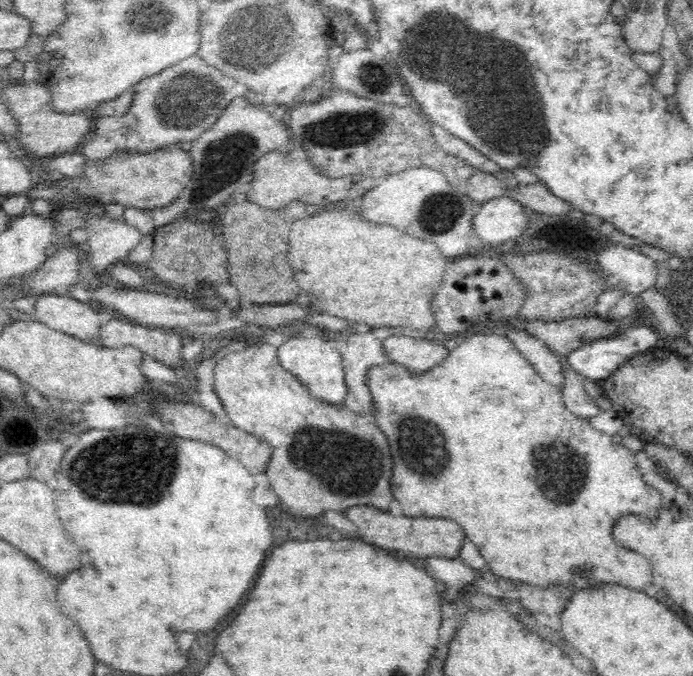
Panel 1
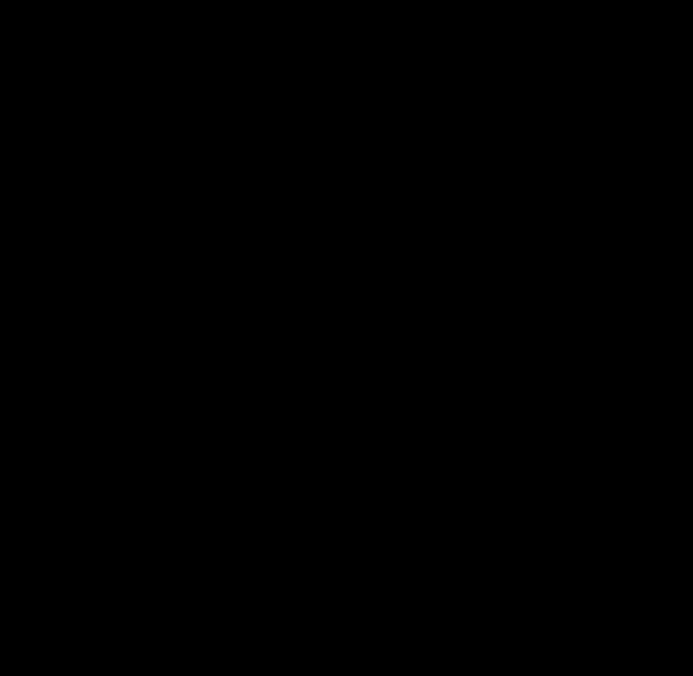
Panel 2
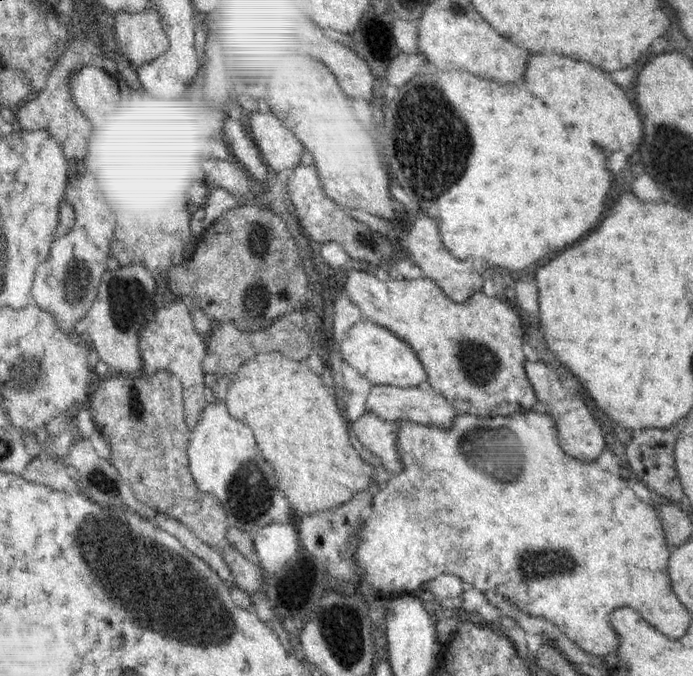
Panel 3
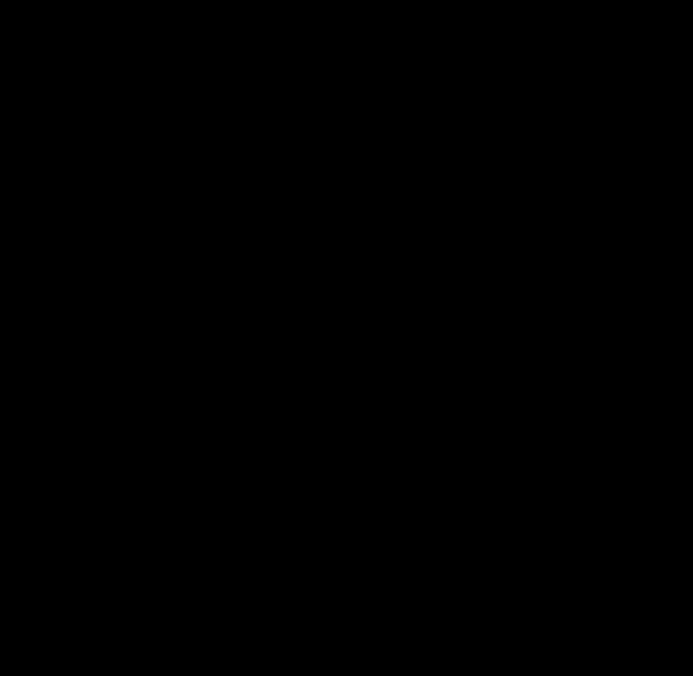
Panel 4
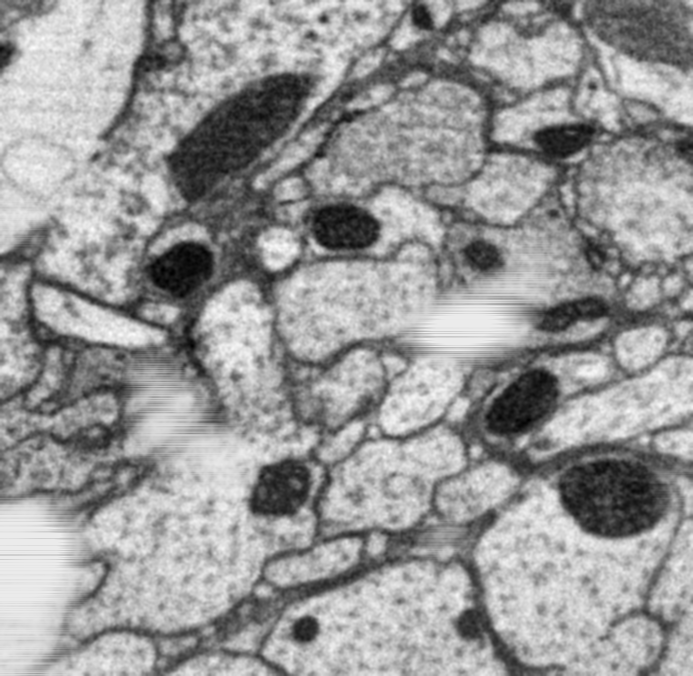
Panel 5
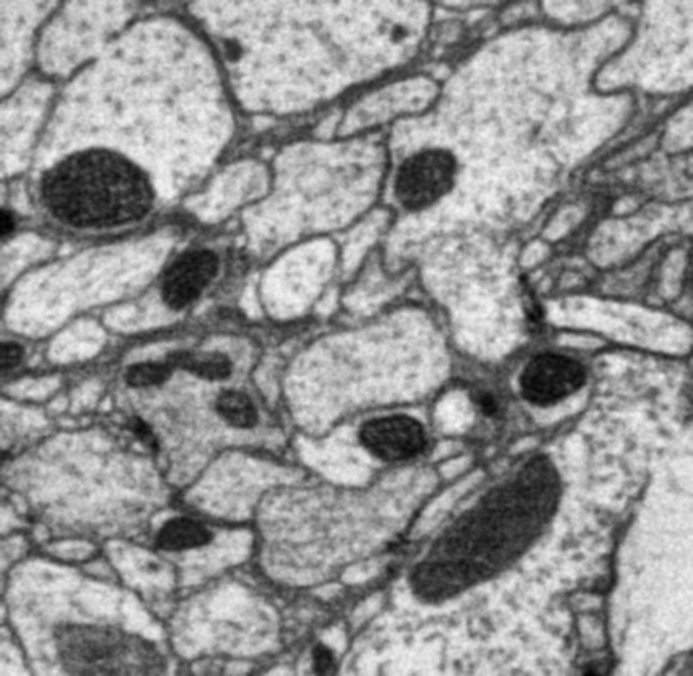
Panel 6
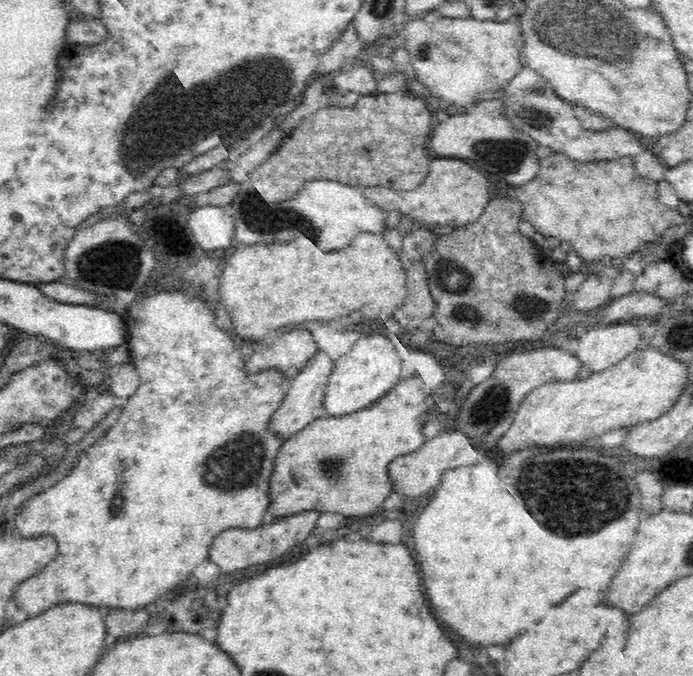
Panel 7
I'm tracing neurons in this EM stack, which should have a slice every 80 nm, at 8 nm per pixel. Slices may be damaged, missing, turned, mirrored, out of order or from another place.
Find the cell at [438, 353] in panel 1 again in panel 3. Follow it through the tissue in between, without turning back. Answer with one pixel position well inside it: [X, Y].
[379, 437]

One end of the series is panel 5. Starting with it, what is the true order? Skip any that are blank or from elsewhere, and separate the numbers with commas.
5, 6, 7, 3, 1

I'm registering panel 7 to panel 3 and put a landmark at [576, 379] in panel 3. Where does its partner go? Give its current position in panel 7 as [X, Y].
[293, 556]

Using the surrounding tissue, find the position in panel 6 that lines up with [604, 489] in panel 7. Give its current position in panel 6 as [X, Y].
[64, 202]

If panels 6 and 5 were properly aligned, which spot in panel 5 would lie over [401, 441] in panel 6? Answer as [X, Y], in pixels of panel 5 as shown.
[329, 220]

